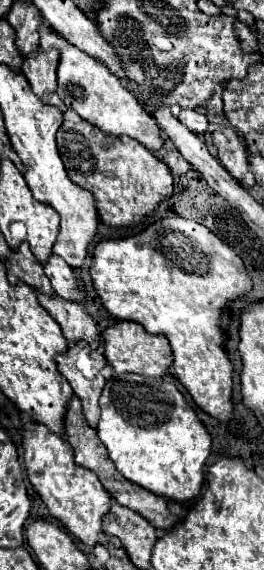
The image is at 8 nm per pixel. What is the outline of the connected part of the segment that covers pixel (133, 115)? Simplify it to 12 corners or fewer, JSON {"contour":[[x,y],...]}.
{"contour":[[42,20],[58,94],[104,134],[162,148],[160,126],[100,60]]}

